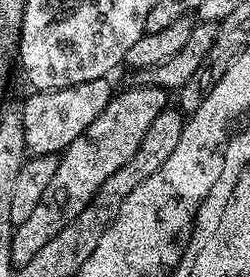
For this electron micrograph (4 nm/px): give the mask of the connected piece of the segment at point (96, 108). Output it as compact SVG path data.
M104 78L48 92L32 91L32 96L21 104L28 153L36 156L59 154L69 146L69 142L73 142L73 138L85 134L85 126L89 126L105 106L109 106L113 95L111 82Z

